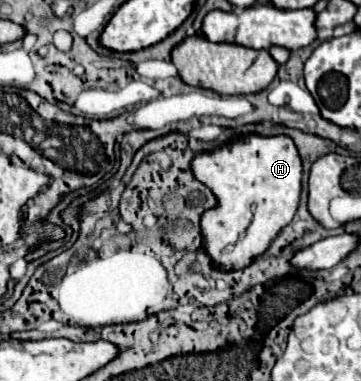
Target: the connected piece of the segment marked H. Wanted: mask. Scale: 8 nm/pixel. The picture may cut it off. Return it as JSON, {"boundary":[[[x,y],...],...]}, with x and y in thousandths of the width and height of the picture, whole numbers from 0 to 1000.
{"boundary":[[[679,357],[651,373],[623,378],[618,388],[557,404],[535,415],[529,446],[540,451],[540,467],[584,493],[584,504],[601,520],[596,546],[568,551],[557,567],[557,646],[568,667],[584,677],[590,703],[645,714],[684,703],[712,672],[723,672],[756,625],[812,577],[823,541],[828,541],[828,509],[834,509],[834,415],[828,399],[801,357]]]}

